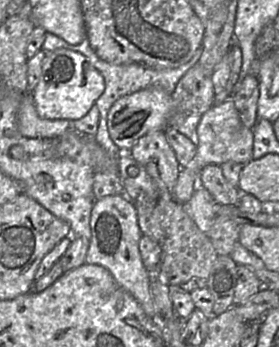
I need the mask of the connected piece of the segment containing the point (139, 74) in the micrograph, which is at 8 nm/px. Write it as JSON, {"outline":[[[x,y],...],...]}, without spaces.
{"outline":[[[46,32],[45,40],[42,45],[42,49],[45,51],[54,51],[56,49],[66,48],[72,51],[76,51],[87,57],[90,63],[99,71],[99,73],[103,76],[105,81],[105,89],[103,94],[96,100],[95,105],[99,110],[99,126],[97,134],[95,135],[95,140],[99,145],[101,145],[111,156],[115,156],[117,158],[117,162],[123,153],[111,140],[108,127],[107,127],[107,116],[112,105],[121,97],[126,96],[128,94],[132,94],[139,90],[157,86],[161,87],[164,91],[169,94],[172,94],[175,90],[175,87],[178,81],[184,76],[184,74],[196,65],[201,58],[202,53],[202,45],[197,49],[192,59],[176,68],[166,68],[166,69],[153,69],[147,67],[145,65],[139,63],[131,63],[131,64],[121,64],[115,65],[108,63],[102,59],[100,59],[95,52],[92,50],[89,40],[87,37],[79,44],[71,45],[62,38],[50,33]]]}

